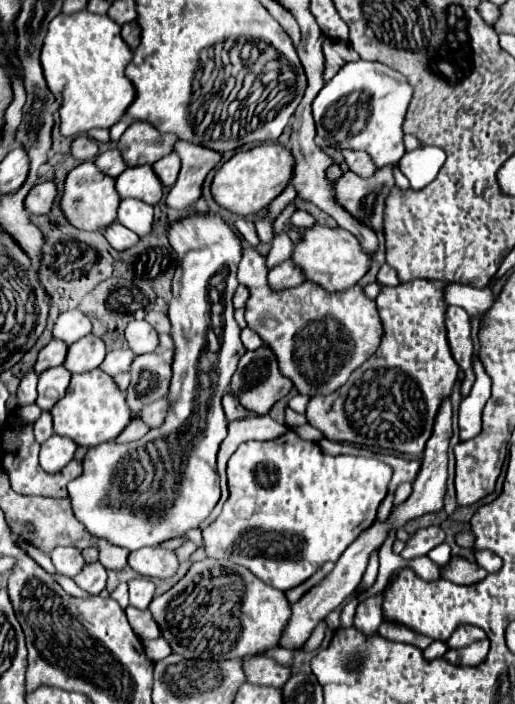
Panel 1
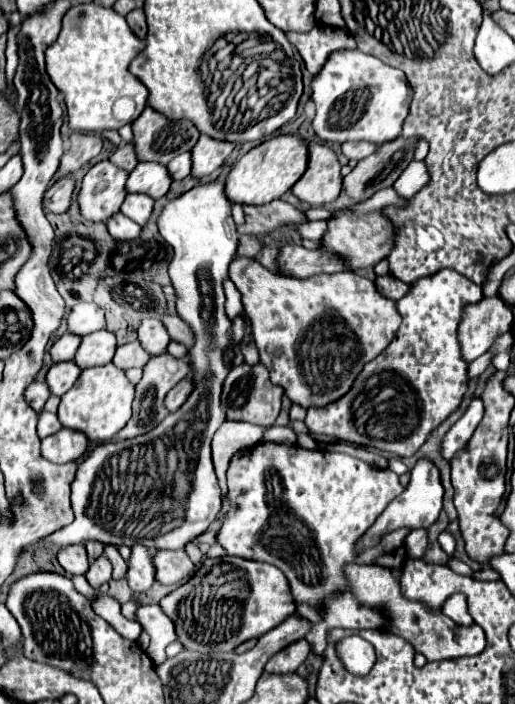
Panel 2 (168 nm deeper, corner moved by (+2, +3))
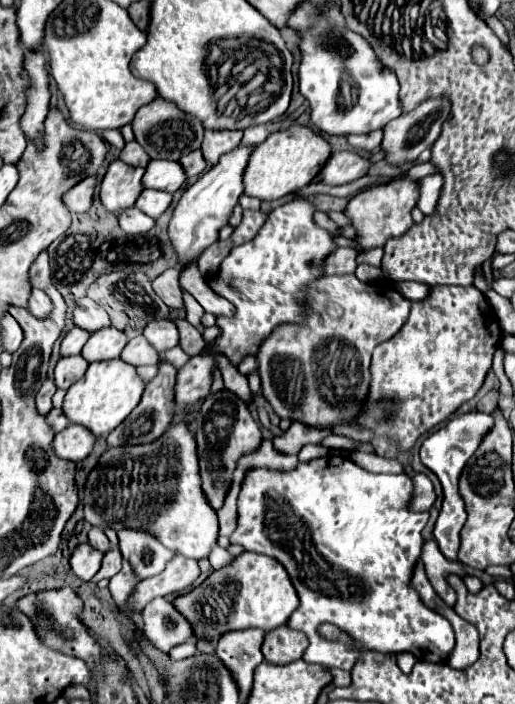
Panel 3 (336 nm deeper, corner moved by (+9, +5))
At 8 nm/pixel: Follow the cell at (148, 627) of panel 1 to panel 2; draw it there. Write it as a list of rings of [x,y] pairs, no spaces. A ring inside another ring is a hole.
[[[142,605],[138,609],[138,623],[148,631],[150,635],[150,647],[146,649],[148,657],[154,665],[160,665],[166,661],[166,647],[178,639],[176,627],[170,617],[160,609],[160,605]]]

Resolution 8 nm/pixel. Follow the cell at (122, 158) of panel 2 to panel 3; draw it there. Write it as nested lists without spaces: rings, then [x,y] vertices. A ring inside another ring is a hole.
[[[137,141],[125,143],[125,147],[119,153],[119,159],[133,167],[145,167],[149,163],[149,155],[143,151],[143,147]]]

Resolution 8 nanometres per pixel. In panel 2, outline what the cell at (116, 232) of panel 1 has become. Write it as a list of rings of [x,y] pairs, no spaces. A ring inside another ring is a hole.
[[[116,213],[114,217],[110,217],[110,219],[106,221],[106,227],[108,227],[110,235],[112,235],[114,239],[120,239],[120,241],[124,241],[124,239],[136,239],[136,237],[140,235],[140,231],[142,231],[142,225],[130,221],[130,219],[128,219],[126,215],[122,215],[122,213]]]

